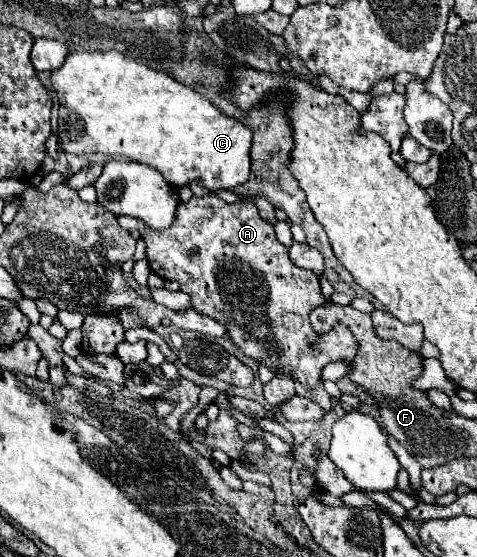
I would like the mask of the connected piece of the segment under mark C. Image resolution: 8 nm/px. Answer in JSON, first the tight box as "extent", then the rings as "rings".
{"extent":[52,51,252,191],"rings":[[[116,51],[106,53],[70,53],[64,65],[52,71],[52,87],[60,101],[58,135],[62,149],[74,155],[102,153],[108,157],[128,157],[138,163],[152,165],[174,187],[202,181],[208,191],[232,189],[248,181],[252,129],[224,115],[204,95],[172,79],[162,71],[154,71]]]}

